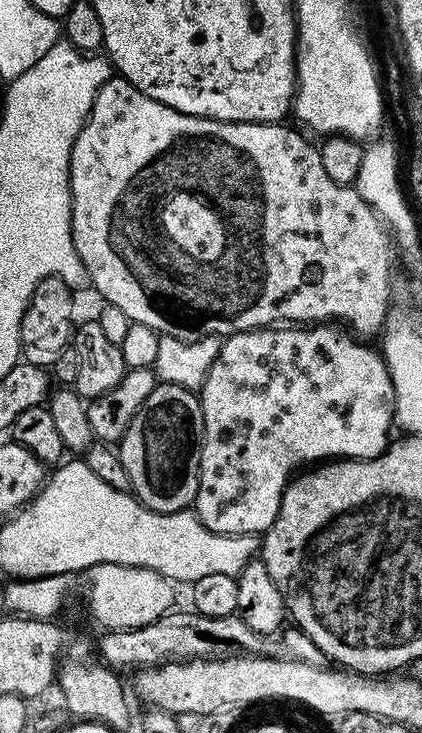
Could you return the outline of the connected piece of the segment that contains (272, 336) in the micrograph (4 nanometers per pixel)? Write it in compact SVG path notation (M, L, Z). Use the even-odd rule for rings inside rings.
M320 322L315 326L255 328L249 332L239 332L227 337L221 343L218 358L214 358L214 366L210 366L210 374L206 374L206 382L200 387L198 393L204 419L204 448L200 451L200 481L194 511L197 518L211 532L217 532L223 536L263 534L274 522L274 518L278 518L282 494L288 487L288 481L293 479L297 470L315 465L317 462L331 462L337 458L369 460L388 449L390 443L388 431L394 428L394 409L396 407L396 395L392 385L392 375L388 372L388 364L377 349L375 352L368 345L371 343L361 342L351 331L339 332L336 328L339 327L328 322Z

